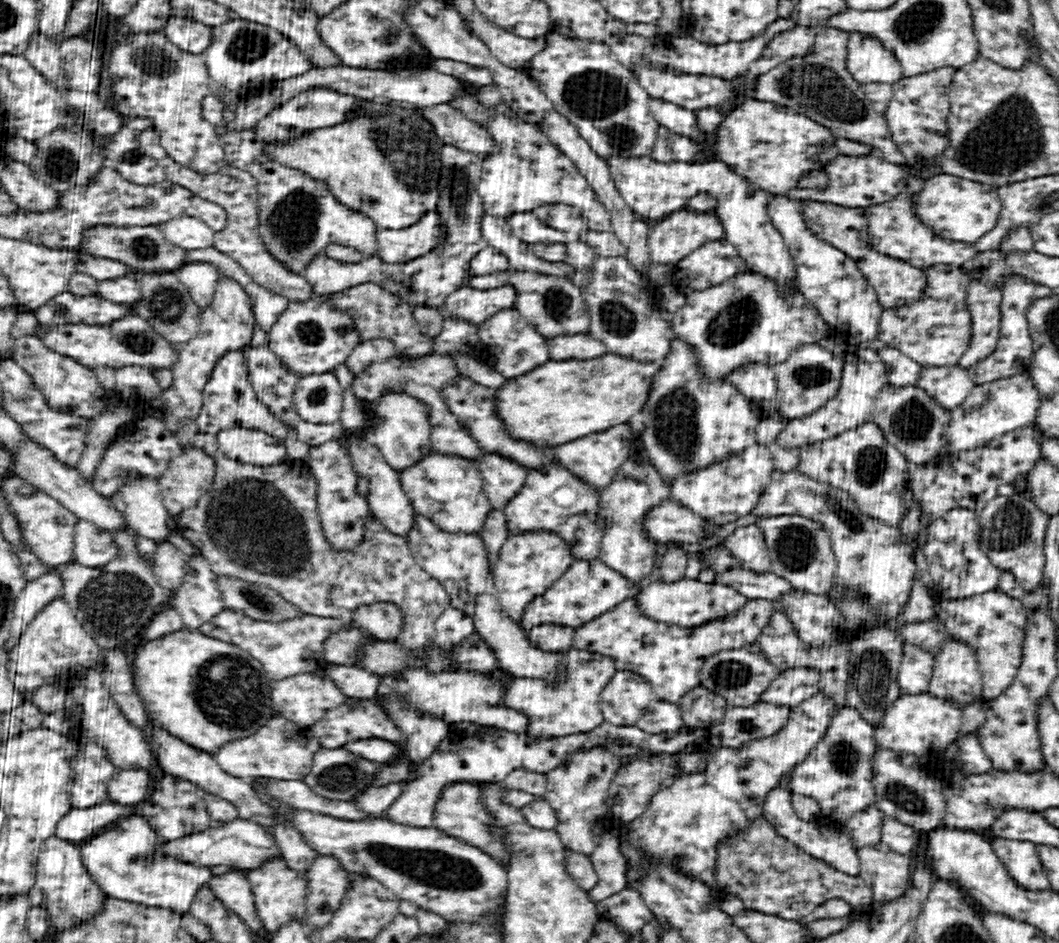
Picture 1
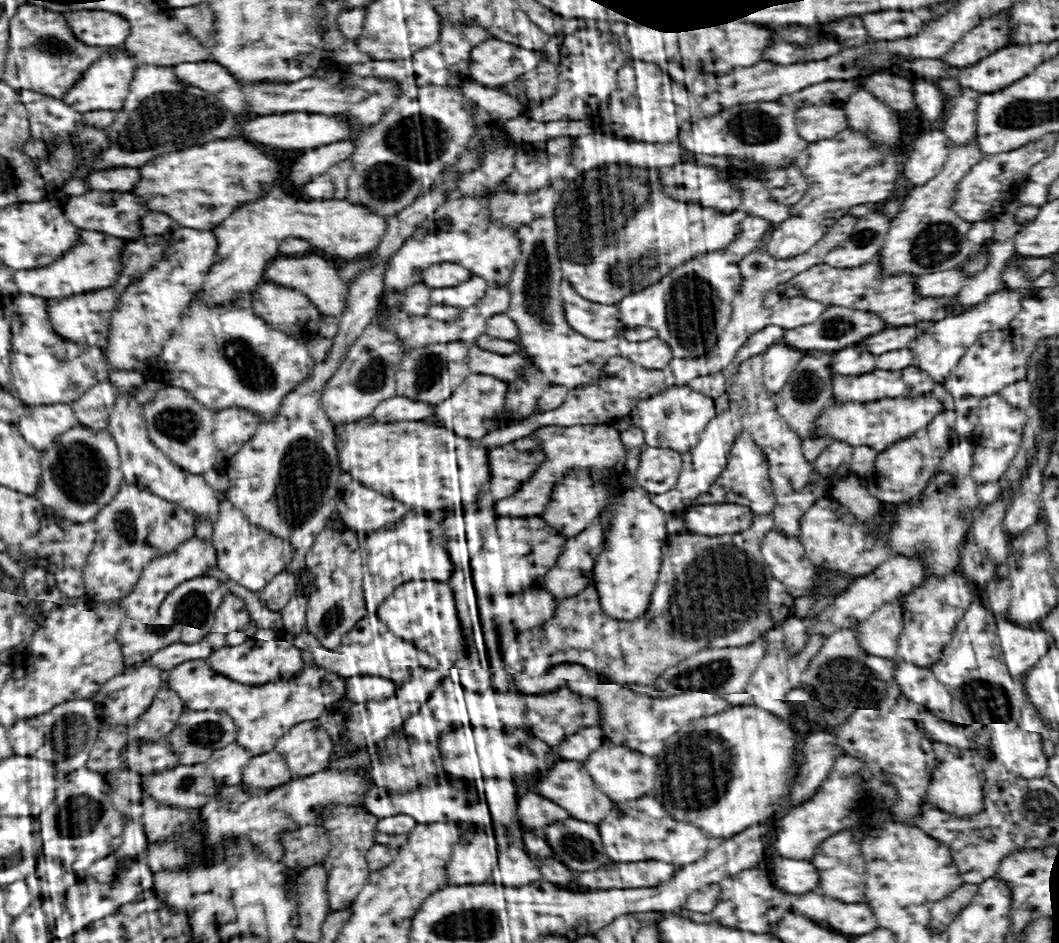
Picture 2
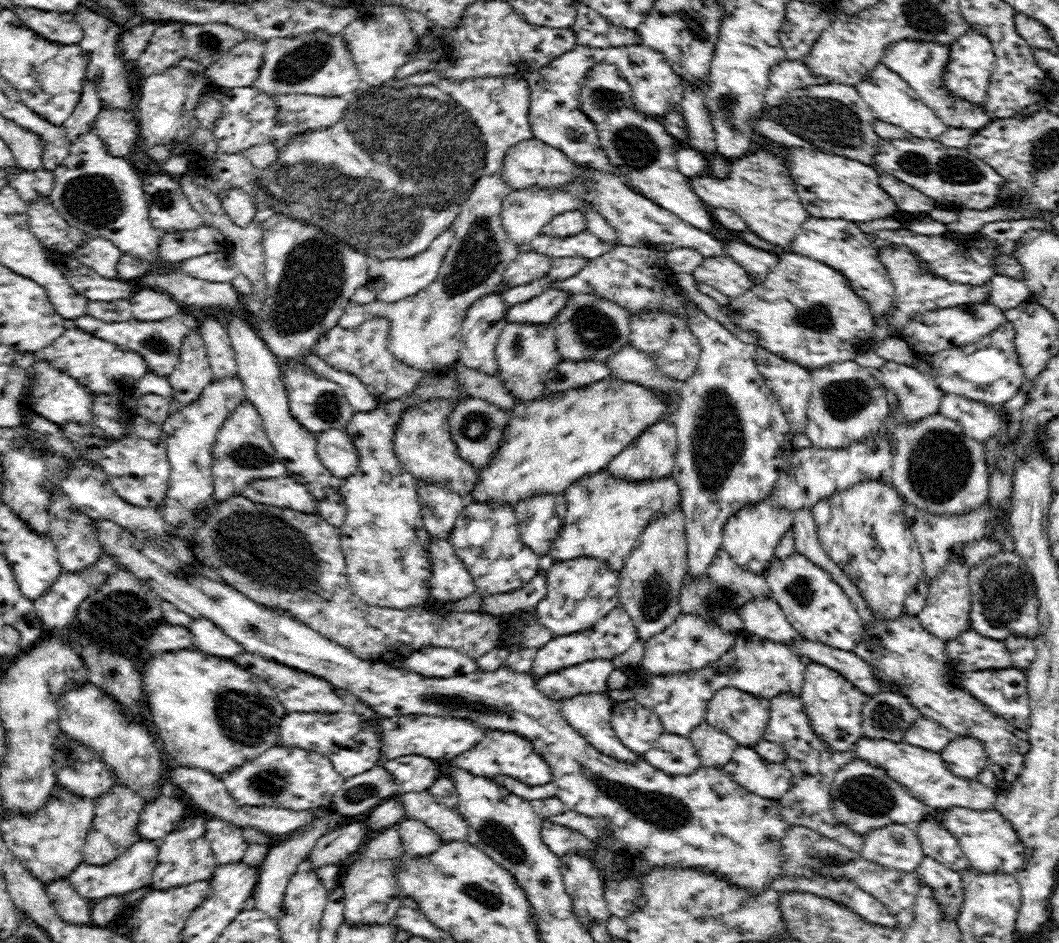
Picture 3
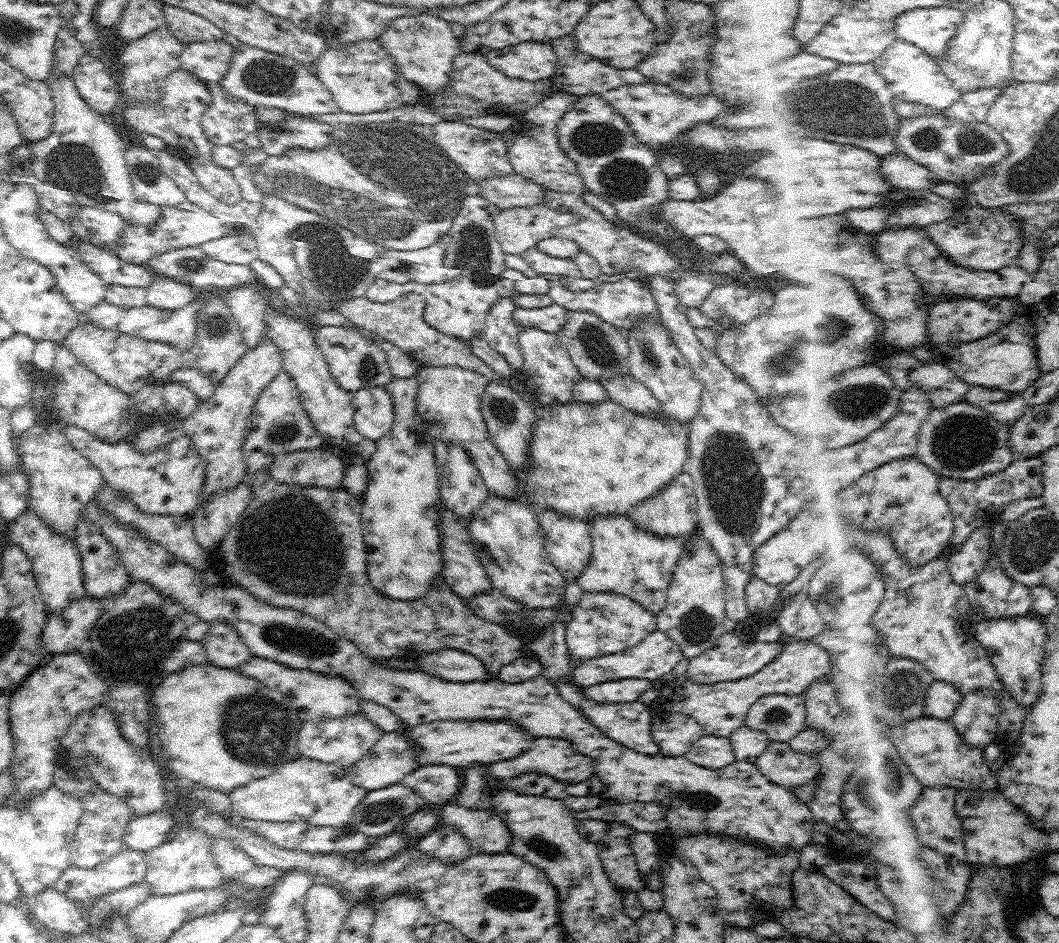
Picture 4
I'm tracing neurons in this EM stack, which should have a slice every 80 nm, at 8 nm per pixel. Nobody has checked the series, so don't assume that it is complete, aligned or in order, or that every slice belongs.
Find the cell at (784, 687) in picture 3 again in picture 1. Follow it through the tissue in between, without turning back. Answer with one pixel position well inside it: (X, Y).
(670, 658)

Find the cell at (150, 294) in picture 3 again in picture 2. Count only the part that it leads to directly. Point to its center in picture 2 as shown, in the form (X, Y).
(852, 361)

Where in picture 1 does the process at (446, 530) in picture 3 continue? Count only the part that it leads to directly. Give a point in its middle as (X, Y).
(399, 427)

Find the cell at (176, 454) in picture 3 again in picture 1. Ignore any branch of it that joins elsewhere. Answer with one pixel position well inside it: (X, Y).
(228, 323)

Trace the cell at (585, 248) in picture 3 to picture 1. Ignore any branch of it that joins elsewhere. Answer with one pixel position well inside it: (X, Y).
(526, 226)

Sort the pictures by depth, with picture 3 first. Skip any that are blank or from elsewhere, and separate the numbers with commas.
3, 4, 2, 1

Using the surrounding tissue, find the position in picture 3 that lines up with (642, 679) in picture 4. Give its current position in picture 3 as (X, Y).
(604, 659)

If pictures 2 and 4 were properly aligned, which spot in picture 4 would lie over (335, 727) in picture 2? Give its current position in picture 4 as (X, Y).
(649, 720)

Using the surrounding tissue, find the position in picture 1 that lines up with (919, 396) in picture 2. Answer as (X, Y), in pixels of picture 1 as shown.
(51, 319)

